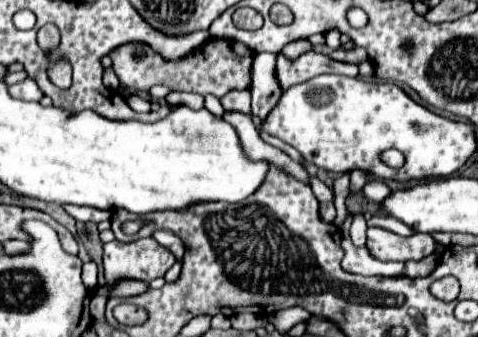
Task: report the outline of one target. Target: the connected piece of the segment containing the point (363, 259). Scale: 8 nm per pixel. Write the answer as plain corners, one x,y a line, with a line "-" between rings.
349,235
343,237
343,249
345,249
345,257
343,257
343,269
349,273
357,273
357,275
387,275
387,277
395,277
395,275
403,275
405,273
405,263
383,263
383,261
375,261
373,257
369,257
369,251
365,247
355,247
349,239

